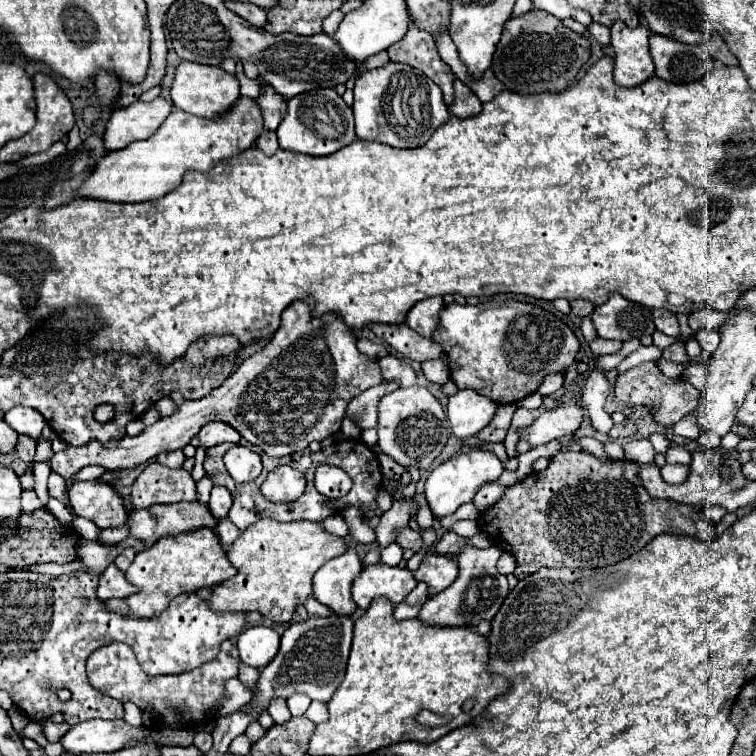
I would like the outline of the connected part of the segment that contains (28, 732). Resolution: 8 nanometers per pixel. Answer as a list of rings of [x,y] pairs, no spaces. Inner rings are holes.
[[[30,721],[30,723],[22,729],[22,735],[26,735],[26,737],[30,737],[30,739],[38,741],[38,743],[40,743],[40,747],[44,747],[44,745],[46,745],[46,737],[44,737],[44,733],[42,733],[42,729],[40,729],[40,723]]]

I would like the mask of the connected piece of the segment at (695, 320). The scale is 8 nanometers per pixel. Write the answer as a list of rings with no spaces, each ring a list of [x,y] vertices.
[[[704,309],[704,311],[696,311],[688,315],[688,325],[692,327],[694,333],[698,333],[700,329],[718,329],[718,325],[726,319],[726,315],[722,311],[714,311],[714,309]]]

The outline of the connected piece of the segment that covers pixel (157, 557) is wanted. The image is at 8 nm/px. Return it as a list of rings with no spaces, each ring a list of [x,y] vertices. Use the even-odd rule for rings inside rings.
[[[202,527],[188,533],[158,539],[156,545],[136,555],[136,559],[124,575],[128,577],[128,583],[132,583],[138,589],[132,597],[124,599],[130,617],[154,617],[160,615],[176,595],[190,593],[202,587],[214,587],[234,577],[236,569],[230,565],[218,535],[212,529]]]

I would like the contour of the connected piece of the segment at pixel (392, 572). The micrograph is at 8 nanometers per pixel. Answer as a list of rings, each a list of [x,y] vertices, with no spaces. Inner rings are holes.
[[[370,565],[352,583],[352,599],[360,609],[368,609],[376,597],[386,597],[396,607],[416,587],[416,579],[408,569]]]

